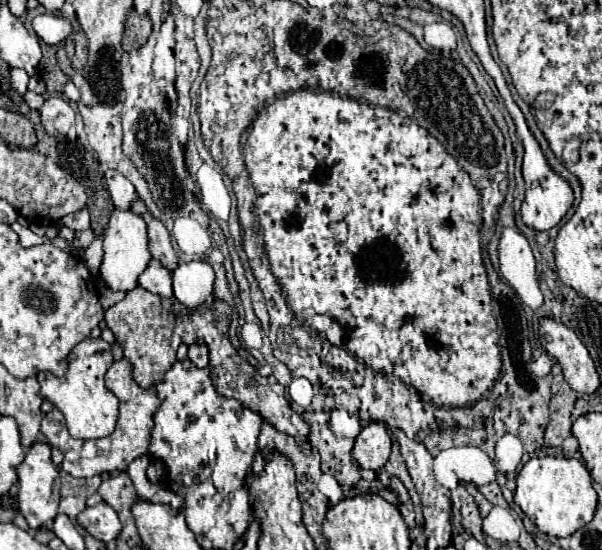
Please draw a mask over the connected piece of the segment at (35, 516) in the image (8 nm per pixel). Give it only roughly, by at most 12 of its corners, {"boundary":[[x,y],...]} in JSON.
{"boundary":[[45,441],[17,465],[19,511],[31,529],[59,513],[61,480]]}

